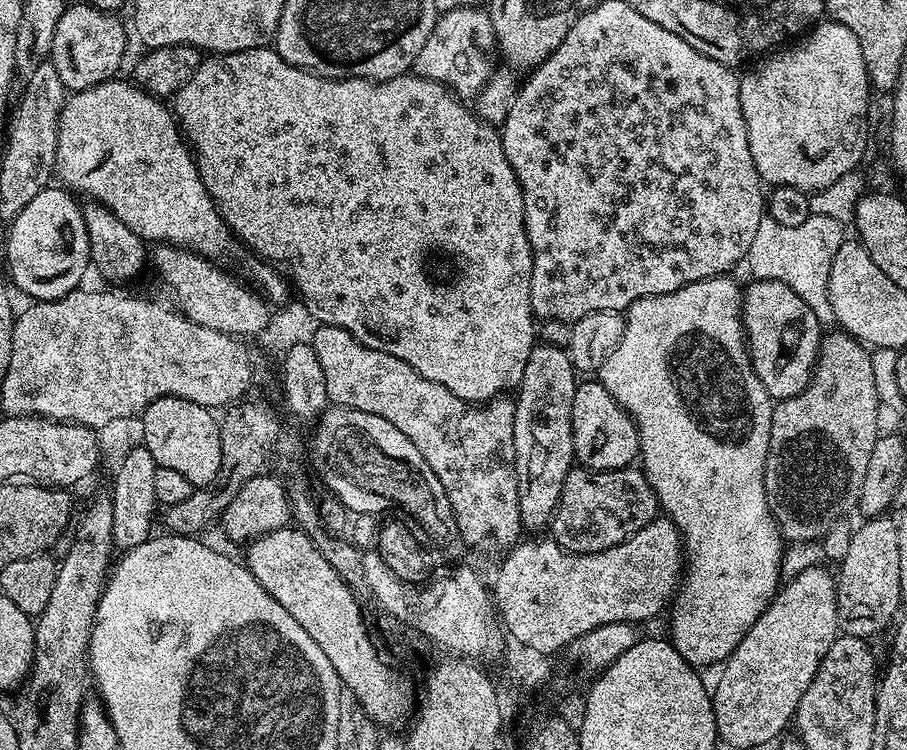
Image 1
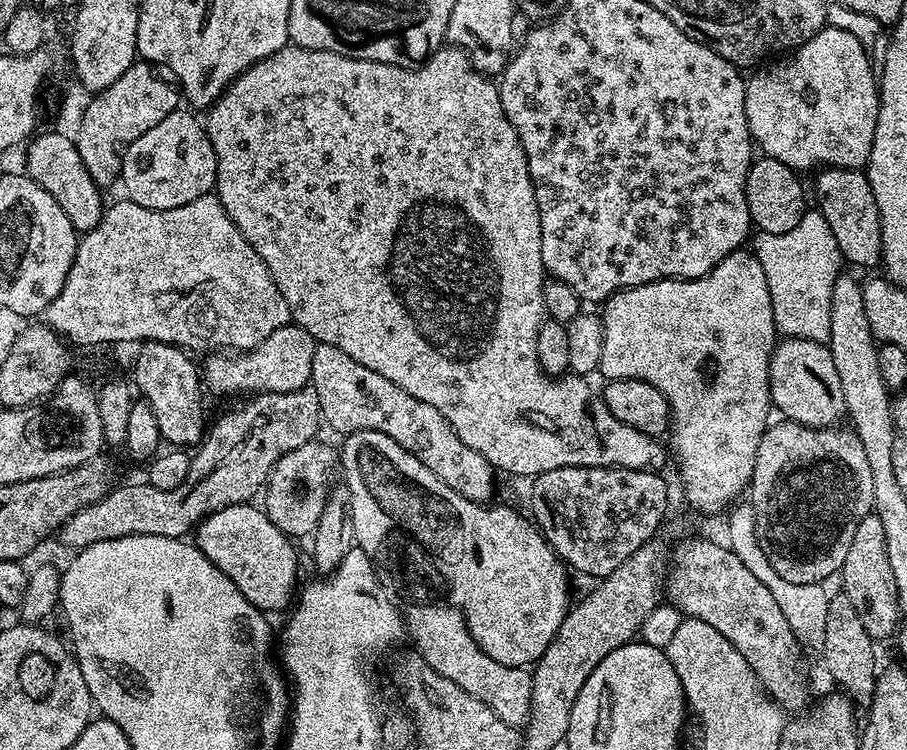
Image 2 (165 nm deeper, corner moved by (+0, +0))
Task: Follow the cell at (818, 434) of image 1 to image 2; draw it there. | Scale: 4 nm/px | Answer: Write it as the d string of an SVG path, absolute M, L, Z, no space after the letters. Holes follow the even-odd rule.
M781 419L780 424L769 423L768 429L762 434L758 442L758 454L754 458L754 470L750 481L750 501L754 510L754 530L757 532L757 544L762 548L773 569L788 582L800 584L820 584L827 576L841 571L846 562L846 550L850 550L850 542L854 539L854 530L858 530L858 522L873 511L874 477L870 474L870 465L866 454L862 450L862 442L858 442L856 433L851 427L833 426L831 428L807 428L793 420Z

